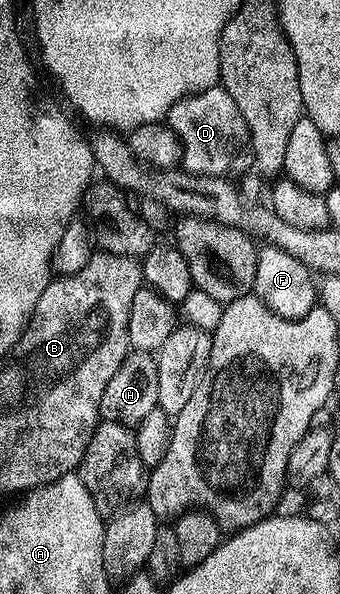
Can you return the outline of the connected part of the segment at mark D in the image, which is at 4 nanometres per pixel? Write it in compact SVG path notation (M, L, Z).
M217 86L196 92L180 100L169 110L166 123L178 134L184 151L182 168L196 176L220 176L228 172L228 161L245 147L248 127L244 115L234 106L234 98L224 87Z

